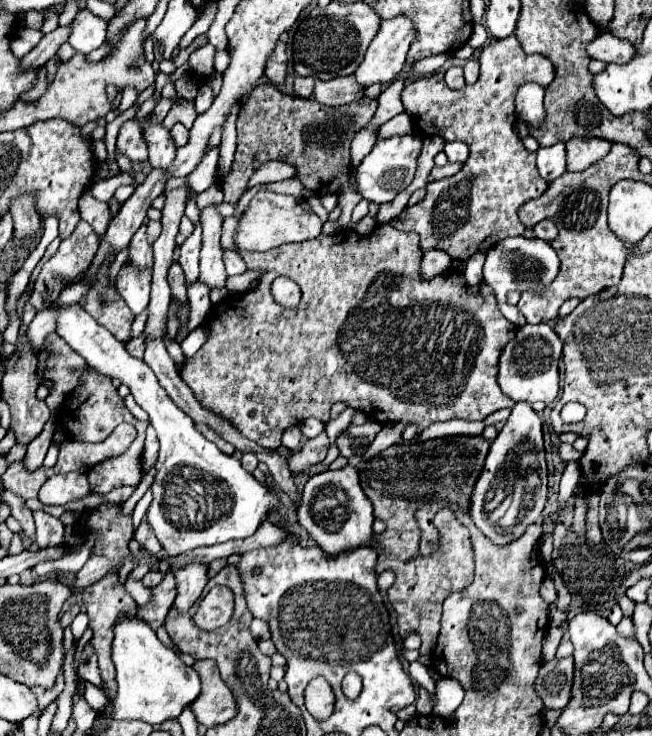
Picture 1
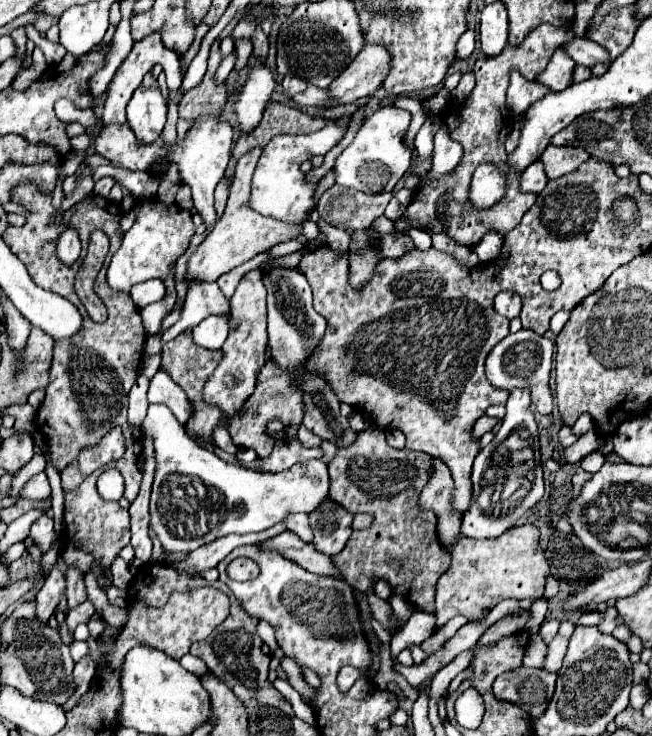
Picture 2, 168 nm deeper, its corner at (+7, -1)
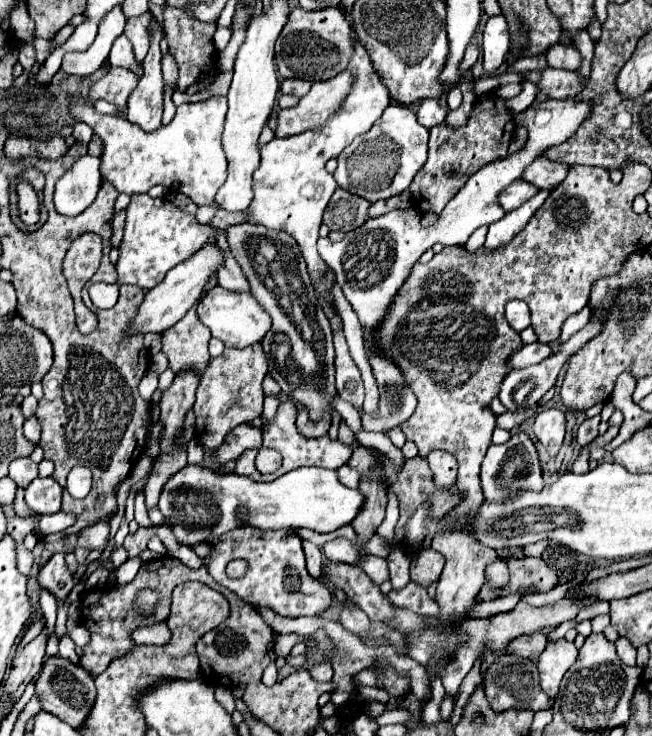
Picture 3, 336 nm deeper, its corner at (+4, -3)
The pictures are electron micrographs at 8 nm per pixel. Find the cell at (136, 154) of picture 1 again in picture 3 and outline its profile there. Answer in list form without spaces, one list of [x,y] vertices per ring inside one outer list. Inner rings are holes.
[[[109,68],[109,72],[91,86],[89,100],[91,104],[95,104],[97,98],[105,98],[107,102],[125,106],[135,86],[137,86],[137,76],[133,72],[129,72],[127,68]]]

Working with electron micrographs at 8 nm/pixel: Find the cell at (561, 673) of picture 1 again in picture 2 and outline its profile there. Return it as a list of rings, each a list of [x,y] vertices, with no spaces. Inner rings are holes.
[[[516,668],[504,672],[494,682],[494,694],[500,700],[514,702],[532,718],[538,718],[548,708],[554,694],[556,674],[548,674],[542,668]]]

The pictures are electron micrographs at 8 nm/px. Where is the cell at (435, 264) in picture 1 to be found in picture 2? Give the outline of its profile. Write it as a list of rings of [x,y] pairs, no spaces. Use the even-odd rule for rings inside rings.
[[[410,228],[410,230],[406,230],[406,232],[408,232],[408,236],[412,238],[412,242],[414,242],[416,248],[420,248],[420,250],[430,250],[432,238],[430,238],[428,232],[422,232],[422,230],[416,230],[416,228]]]

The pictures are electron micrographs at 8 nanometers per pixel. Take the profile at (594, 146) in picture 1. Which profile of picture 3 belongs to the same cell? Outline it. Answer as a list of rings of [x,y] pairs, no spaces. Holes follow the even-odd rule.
[[[539,156],[525,168],[523,178],[519,178],[519,180],[527,180],[529,184],[535,184],[539,190],[543,190],[543,188],[551,190],[567,176],[567,170],[569,170],[567,164],[551,162],[551,160],[545,160],[543,156]]]

